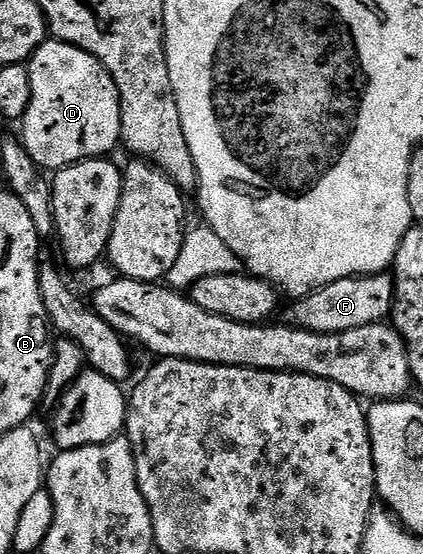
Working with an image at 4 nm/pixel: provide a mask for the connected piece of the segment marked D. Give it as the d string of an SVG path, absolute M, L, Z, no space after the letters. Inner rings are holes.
M51 37L33 52L27 72L31 82L31 100L21 121L21 142L40 169L62 169L70 167L72 163L81 163L84 159L107 157L112 154L110 151L115 146L120 146L123 134L117 85L111 74L101 65L101 61L97 61L97 57L71 43L62 43L61 40Z

